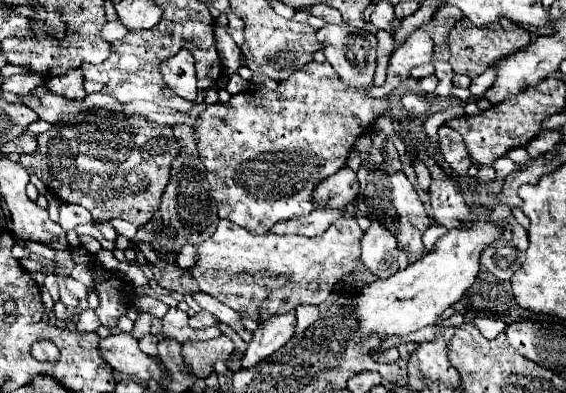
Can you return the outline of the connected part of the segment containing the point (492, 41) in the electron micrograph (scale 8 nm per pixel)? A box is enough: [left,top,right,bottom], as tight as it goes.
[448,17,530,79]

